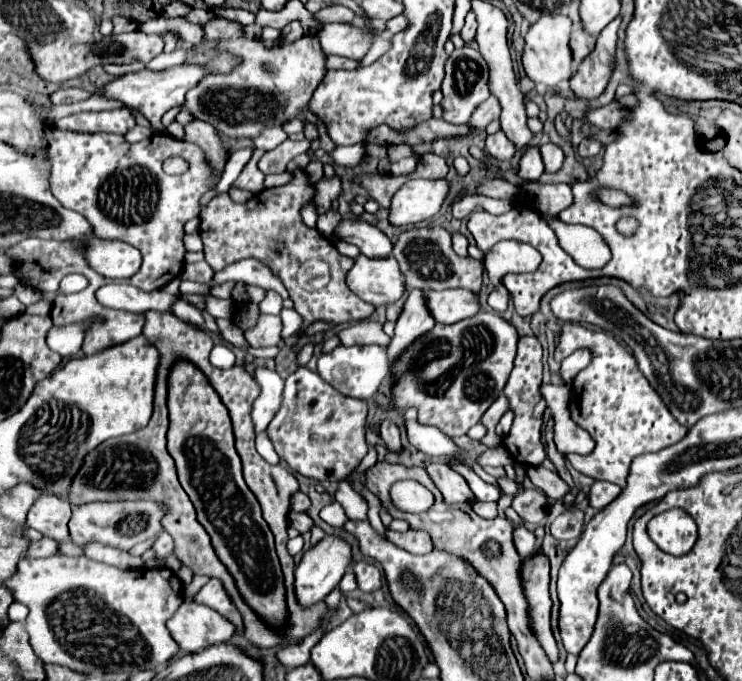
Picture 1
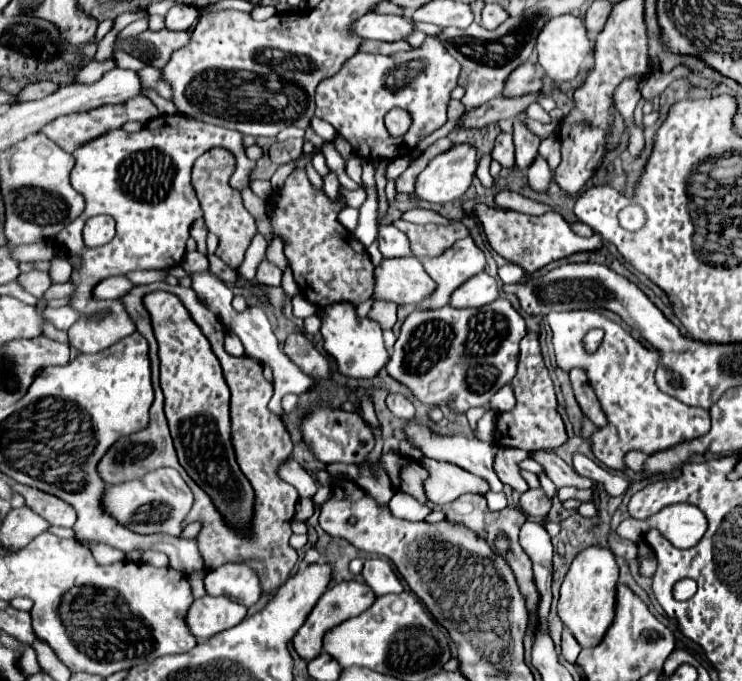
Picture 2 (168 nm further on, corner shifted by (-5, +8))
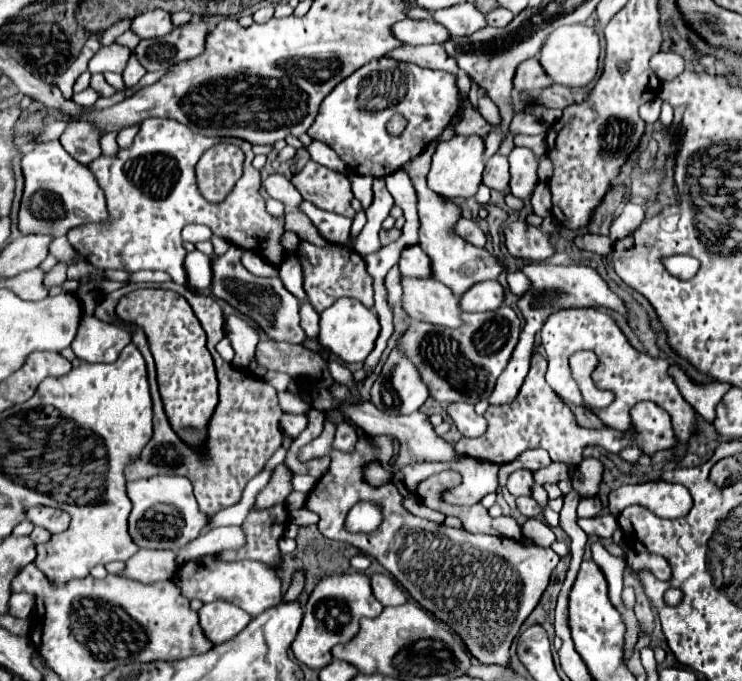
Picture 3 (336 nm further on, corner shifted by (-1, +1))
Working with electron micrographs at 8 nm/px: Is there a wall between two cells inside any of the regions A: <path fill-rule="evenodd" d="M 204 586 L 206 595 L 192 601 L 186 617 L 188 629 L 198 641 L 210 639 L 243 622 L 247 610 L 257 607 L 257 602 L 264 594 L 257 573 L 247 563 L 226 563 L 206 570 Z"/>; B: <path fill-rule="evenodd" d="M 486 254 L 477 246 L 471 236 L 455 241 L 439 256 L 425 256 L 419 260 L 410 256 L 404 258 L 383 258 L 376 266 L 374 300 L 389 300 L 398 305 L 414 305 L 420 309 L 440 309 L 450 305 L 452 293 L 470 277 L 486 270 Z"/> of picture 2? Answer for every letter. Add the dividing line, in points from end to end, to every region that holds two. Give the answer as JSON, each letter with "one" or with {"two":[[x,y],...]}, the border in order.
{"A":{"two":[[206,594],[229,596],[248,608]]},"B":{"two":[[420,260],[424,270],[435,283],[435,288],[419,306]]}}

